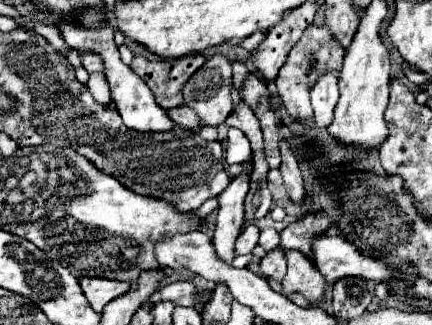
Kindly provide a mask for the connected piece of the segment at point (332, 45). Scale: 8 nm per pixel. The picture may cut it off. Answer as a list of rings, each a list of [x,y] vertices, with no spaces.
[[[325,26],[307,28],[303,32],[301,40],[289,52],[287,62],[281,66],[281,72],[277,74],[277,80],[275,80],[277,92],[279,92],[287,112],[291,114],[291,118],[299,118],[299,120],[305,120],[309,124],[313,122],[313,108],[311,108],[311,102],[309,102],[309,90],[315,84],[315,80],[321,76],[323,68],[329,68],[333,72],[341,70],[343,54],[345,54],[345,48],[341,48],[339,42],[333,40],[331,32]]]

